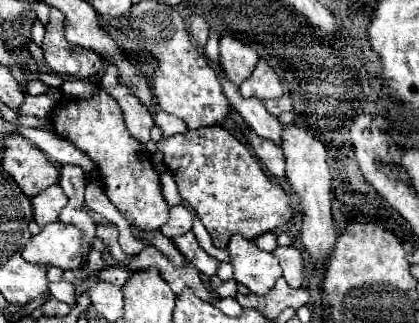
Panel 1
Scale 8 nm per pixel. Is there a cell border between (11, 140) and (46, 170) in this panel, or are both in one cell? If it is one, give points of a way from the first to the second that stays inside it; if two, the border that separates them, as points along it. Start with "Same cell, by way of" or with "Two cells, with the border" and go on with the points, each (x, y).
Same cell, by way of (25, 149)

